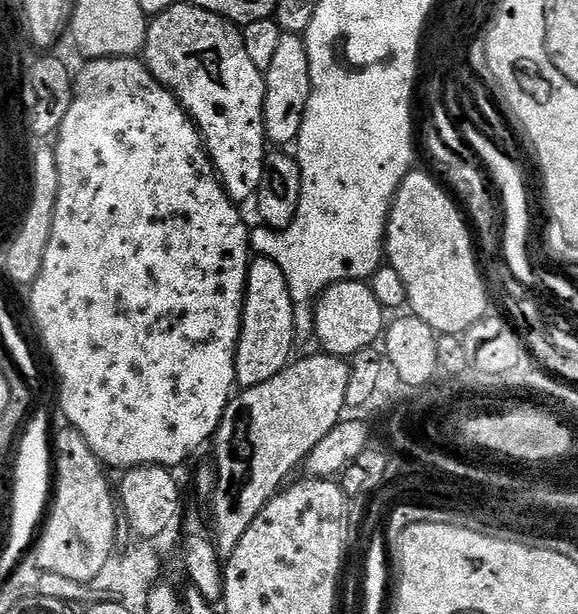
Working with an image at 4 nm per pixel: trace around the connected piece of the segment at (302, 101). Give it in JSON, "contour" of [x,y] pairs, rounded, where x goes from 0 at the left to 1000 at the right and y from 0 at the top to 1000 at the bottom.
{"contour":[[[486,55],[467,112],[457,117],[457,225],[465,235],[478,233],[471,236],[484,243],[510,235],[538,156],[536,93],[526,65],[517,57]]]}

